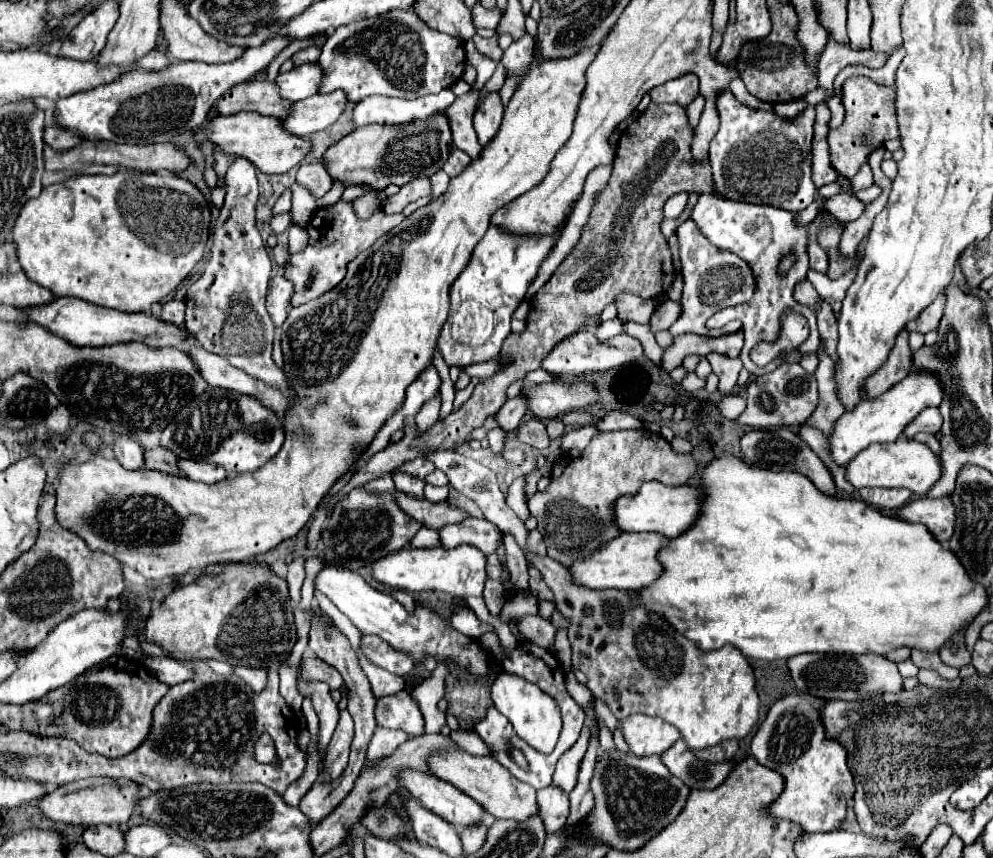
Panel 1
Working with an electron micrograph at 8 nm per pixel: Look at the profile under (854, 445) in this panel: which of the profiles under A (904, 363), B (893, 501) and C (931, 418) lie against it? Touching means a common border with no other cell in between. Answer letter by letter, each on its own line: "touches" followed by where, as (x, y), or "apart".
A: touches (890, 387)
B: apart
C: touches (916, 417)

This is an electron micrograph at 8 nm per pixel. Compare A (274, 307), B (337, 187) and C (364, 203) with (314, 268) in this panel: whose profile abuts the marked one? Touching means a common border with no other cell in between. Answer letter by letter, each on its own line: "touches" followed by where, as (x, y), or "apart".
A: touches (292, 288)
B: touches (328, 205)
C: touches (357, 216)

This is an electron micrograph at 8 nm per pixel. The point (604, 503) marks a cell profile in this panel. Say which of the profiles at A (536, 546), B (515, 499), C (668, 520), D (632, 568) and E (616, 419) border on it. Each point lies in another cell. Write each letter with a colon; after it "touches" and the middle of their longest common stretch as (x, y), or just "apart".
A: touches (543, 540)
B: touches (528, 506)
C: touches (634, 493)
D: touches (595, 550)
E: touches (623, 429)

